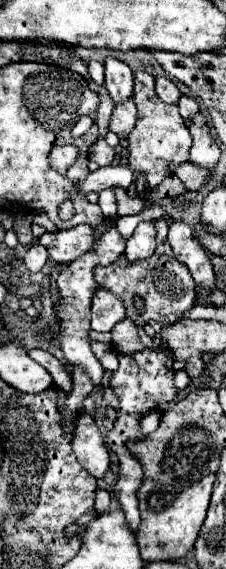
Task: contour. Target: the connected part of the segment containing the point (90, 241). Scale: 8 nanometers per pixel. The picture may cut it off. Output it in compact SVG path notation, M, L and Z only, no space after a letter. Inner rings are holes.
M79 224L71 230L61 230L55 234L45 232L37 242L47 248L51 260L55 260L57 264L69 264L93 248L95 232L97 228Z

